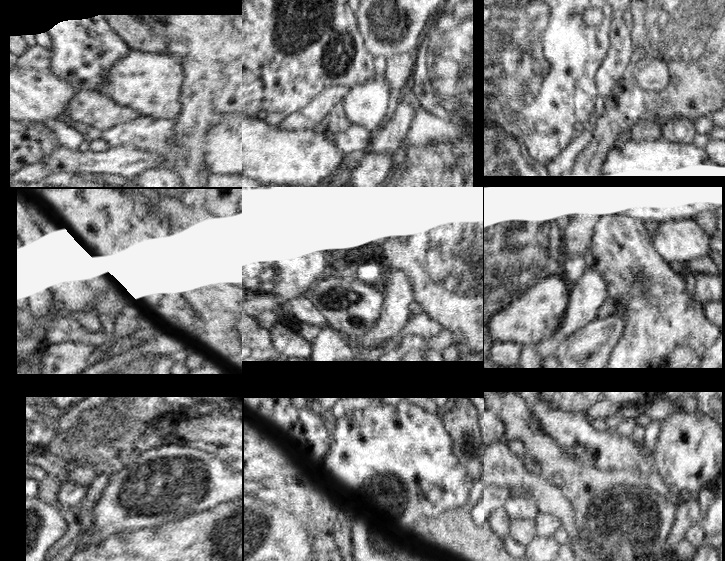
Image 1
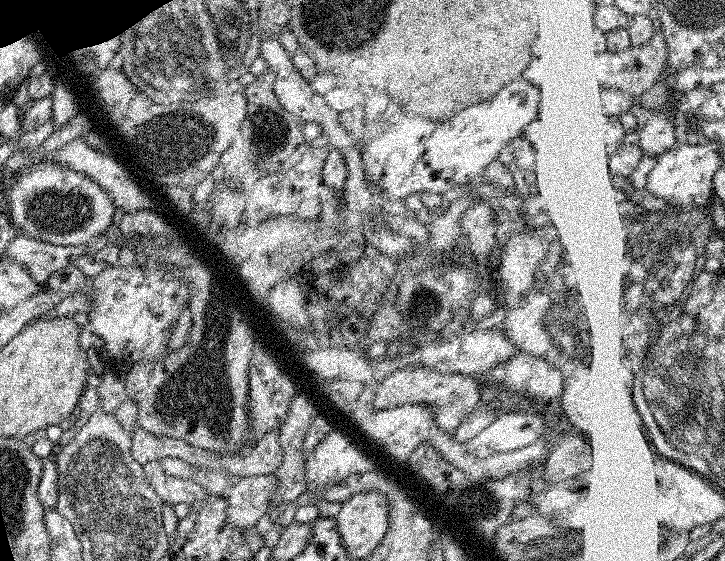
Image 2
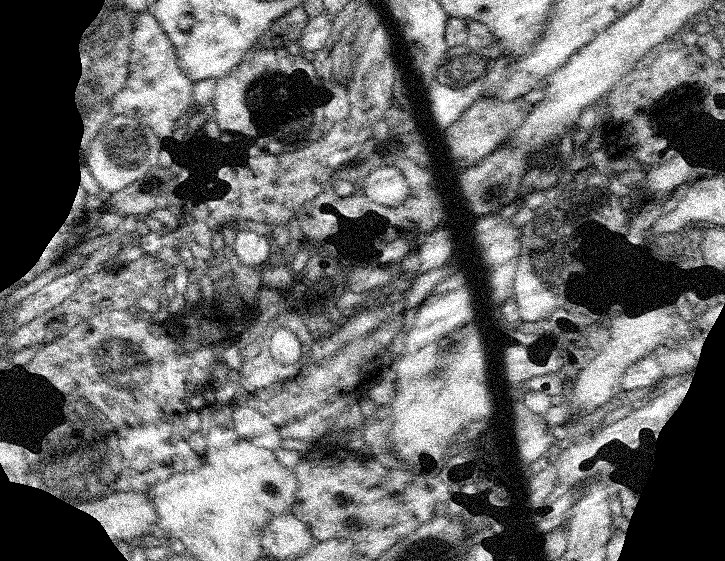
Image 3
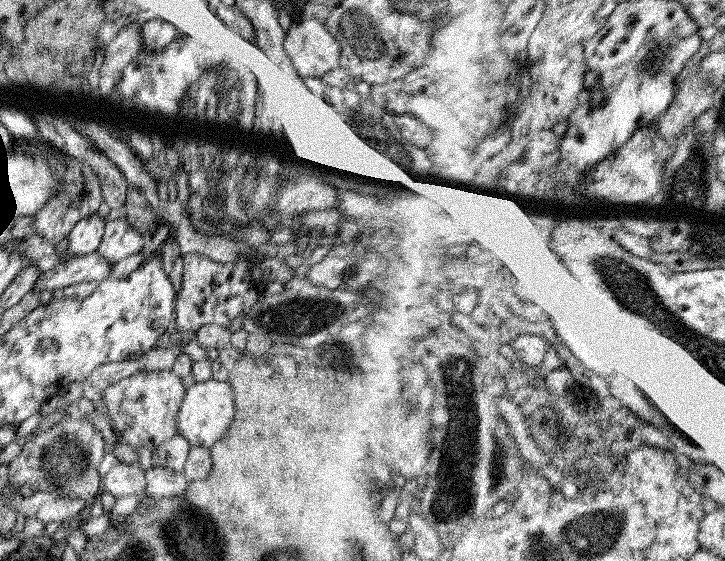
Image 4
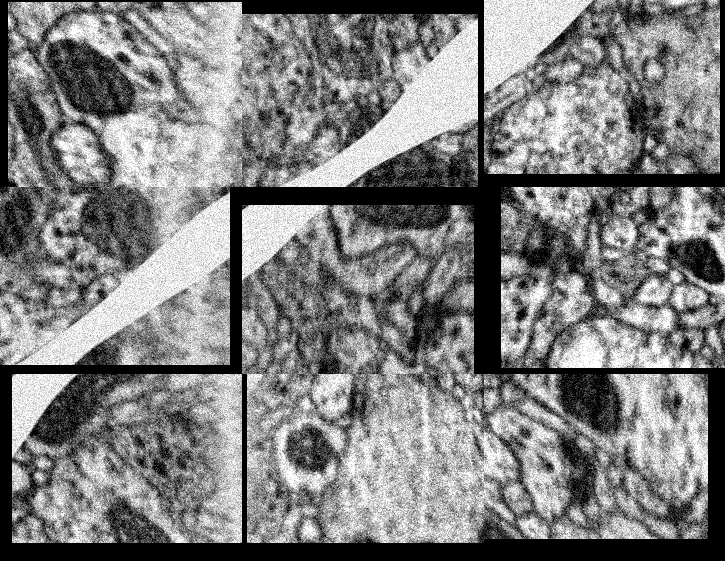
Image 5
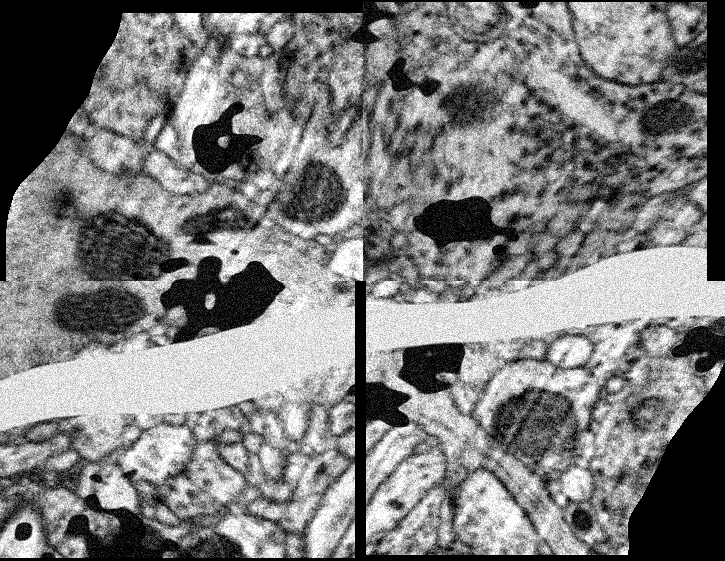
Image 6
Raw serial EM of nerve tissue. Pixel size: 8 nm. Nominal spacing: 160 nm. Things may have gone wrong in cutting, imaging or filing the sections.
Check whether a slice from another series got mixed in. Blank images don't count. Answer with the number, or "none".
3

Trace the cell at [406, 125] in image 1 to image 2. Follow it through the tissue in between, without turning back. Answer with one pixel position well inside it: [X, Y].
[530, 372]

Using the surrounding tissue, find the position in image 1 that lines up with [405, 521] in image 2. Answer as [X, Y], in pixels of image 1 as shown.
[214, 56]

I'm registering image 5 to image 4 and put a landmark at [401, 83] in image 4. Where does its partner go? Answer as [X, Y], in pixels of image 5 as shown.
[344, 98]

